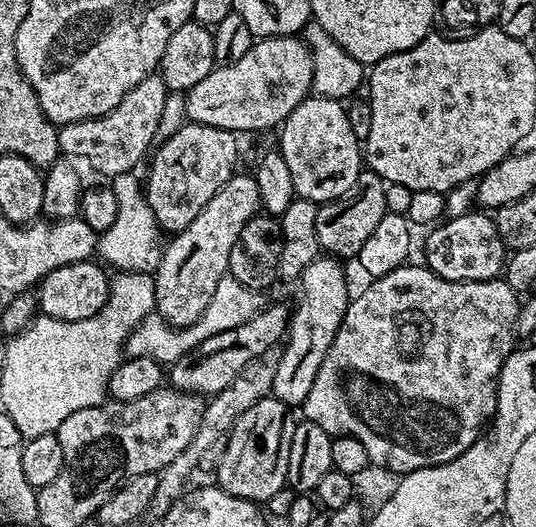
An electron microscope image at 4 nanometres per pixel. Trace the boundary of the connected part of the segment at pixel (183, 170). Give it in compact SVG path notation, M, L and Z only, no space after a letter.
M188 121L178 133L174 133L174 137L155 148L144 188L156 222L165 232L186 229L186 225L202 213L206 201L210 201L210 197L214 197L214 193L232 178L237 170L236 139L237 136L226 129Z

